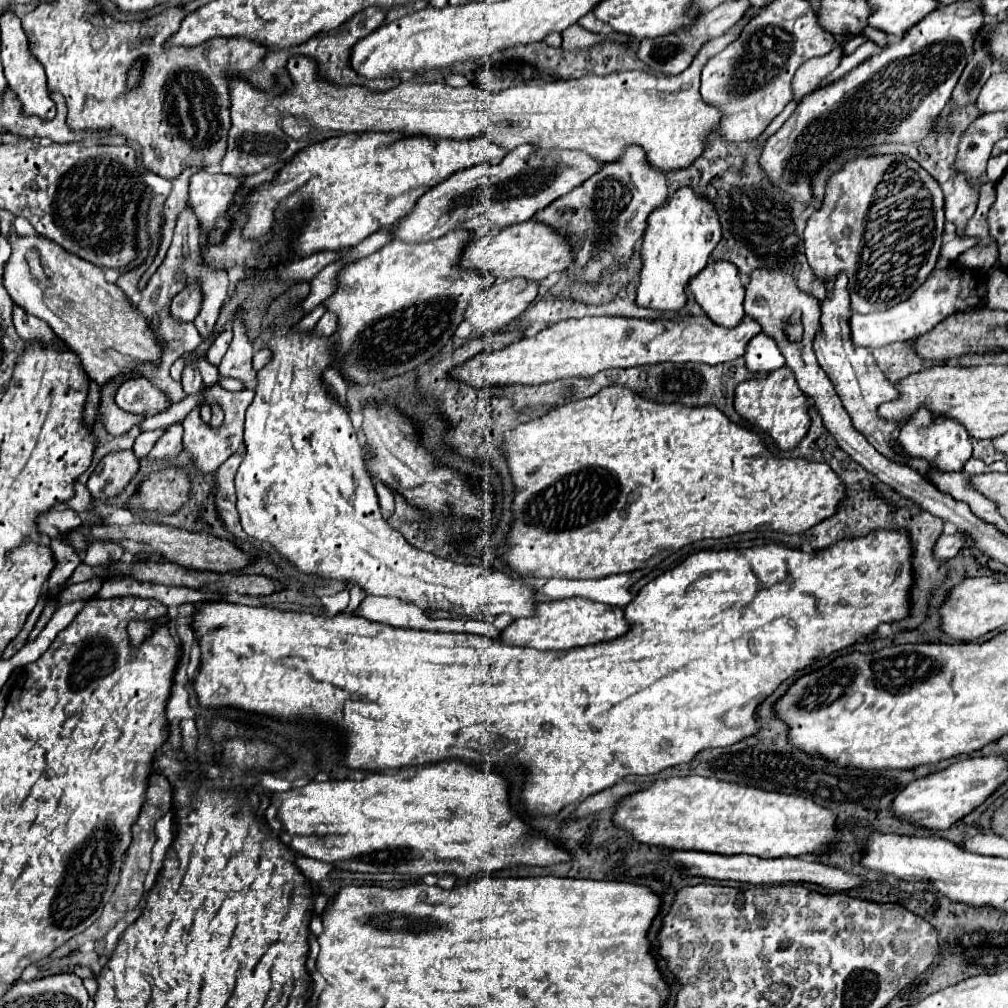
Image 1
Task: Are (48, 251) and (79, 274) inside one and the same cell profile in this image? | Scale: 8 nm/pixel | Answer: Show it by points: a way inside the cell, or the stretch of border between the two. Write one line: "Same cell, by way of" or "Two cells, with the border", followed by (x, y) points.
Same cell, by way of (57, 263)

